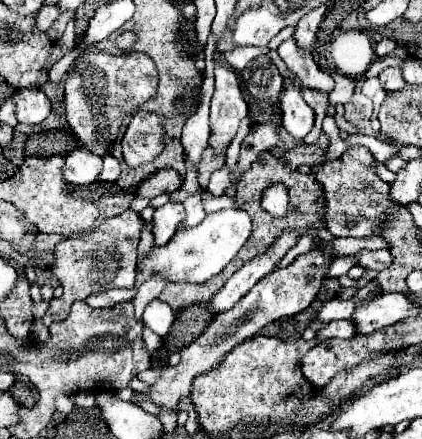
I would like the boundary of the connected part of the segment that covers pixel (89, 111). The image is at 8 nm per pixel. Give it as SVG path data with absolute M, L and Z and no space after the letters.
M84 36L74 42L74 50L78 56L64 84L68 124L84 148L104 156L108 154L114 138L118 138L122 118L156 94L156 66L154 60L142 52L110 54L96 48L96 44L86 44Z

